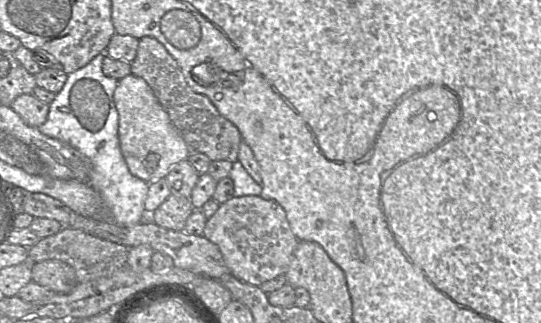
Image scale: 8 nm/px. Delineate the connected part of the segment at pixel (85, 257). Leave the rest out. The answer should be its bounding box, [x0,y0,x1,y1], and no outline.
[28,227,131,282]

